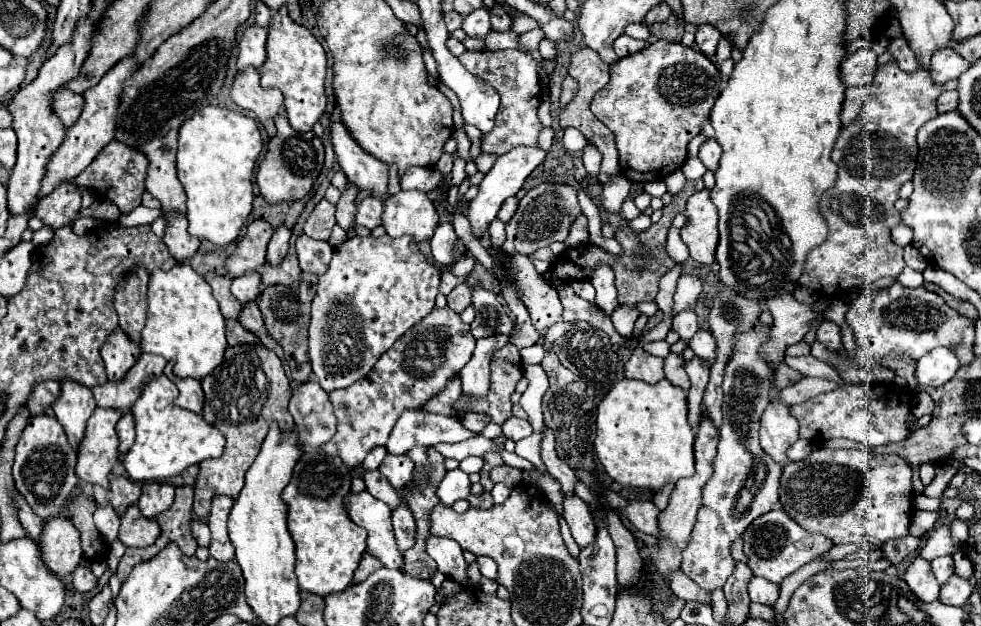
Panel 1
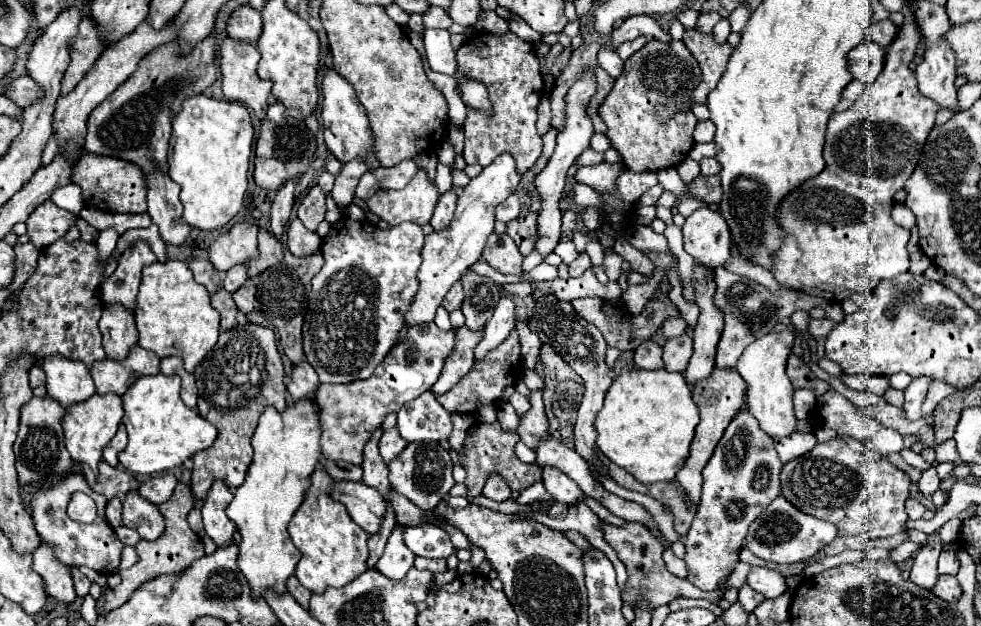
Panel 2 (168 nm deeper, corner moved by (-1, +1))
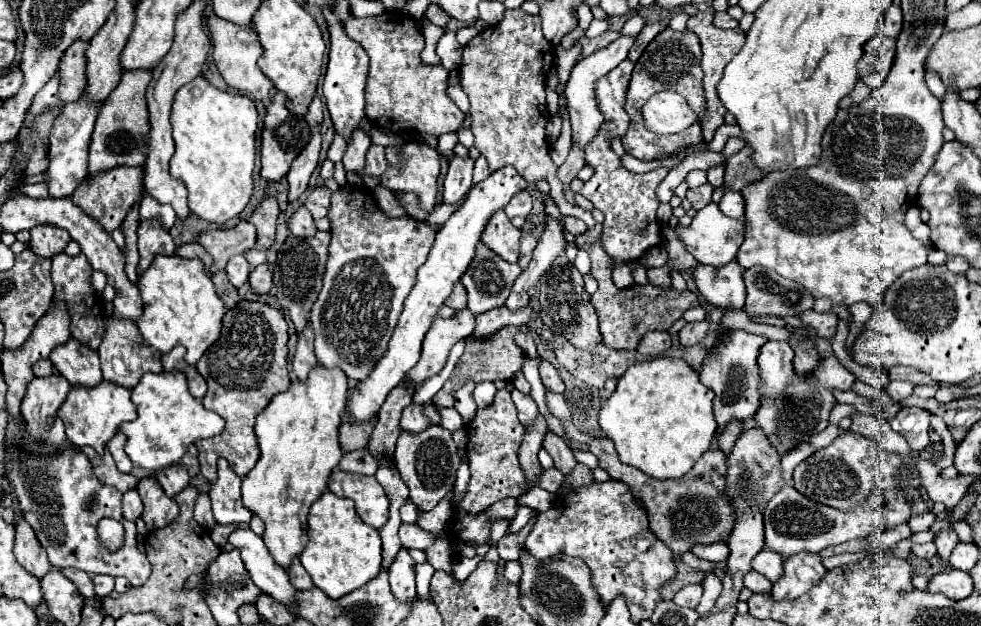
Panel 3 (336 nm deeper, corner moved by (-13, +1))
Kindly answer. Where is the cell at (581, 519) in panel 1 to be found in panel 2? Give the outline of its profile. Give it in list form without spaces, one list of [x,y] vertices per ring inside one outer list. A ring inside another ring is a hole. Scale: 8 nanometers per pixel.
[[[546,468],[542,482],[548,494],[552,496],[552,500],[564,506],[576,506],[586,498],[586,494],[578,488],[578,484],[574,484],[574,480],[570,480],[566,474],[558,472],[556,468]]]

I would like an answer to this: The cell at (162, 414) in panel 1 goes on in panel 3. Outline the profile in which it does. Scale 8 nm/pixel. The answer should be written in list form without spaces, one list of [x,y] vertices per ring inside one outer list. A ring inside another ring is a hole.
[[[178,370],[144,374],[132,390],[132,402],[138,408],[138,418],[120,424],[118,432],[126,436],[126,454],[130,460],[152,472],[178,464],[192,442],[212,438],[224,430],[224,420],[216,412],[206,410],[202,402],[188,392],[186,376]]]

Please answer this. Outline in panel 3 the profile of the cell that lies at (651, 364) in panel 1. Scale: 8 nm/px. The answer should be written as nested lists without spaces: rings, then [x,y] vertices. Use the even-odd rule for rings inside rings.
[[[654,330],[654,332],[646,332],[642,336],[642,340],[638,342],[638,352],[644,354],[644,356],[660,356],[662,352],[666,352],[668,348],[672,346],[672,338],[668,332],[660,332],[660,330]]]

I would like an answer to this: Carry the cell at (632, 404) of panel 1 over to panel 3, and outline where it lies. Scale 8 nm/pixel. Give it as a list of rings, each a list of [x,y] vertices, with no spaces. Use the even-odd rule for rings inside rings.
[[[658,356],[658,358],[630,366],[624,372],[624,376],[618,378],[616,390],[604,402],[598,420],[606,436],[616,444],[616,452],[620,454],[620,460],[624,464],[636,466],[648,476],[654,476],[660,480],[682,478],[686,472],[690,472],[696,460],[706,450],[710,450],[712,440],[716,436],[718,424],[714,420],[712,398],[714,398],[714,392],[710,392],[710,388],[706,388],[698,380],[698,372],[692,366],[688,366],[682,358]]]

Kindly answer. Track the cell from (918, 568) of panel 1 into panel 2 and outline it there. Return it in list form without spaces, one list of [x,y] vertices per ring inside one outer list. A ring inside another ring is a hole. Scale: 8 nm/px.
[[[930,536],[930,544],[922,546],[918,550],[918,556],[914,558],[914,564],[912,564],[912,570],[910,570],[910,580],[914,584],[918,584],[920,588],[926,588],[926,590],[932,590],[938,582],[938,568],[936,568],[936,562],[938,562],[938,556],[940,556],[940,548],[942,548],[942,542],[938,536]]]

